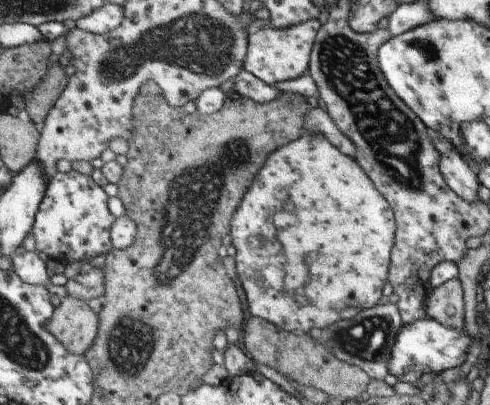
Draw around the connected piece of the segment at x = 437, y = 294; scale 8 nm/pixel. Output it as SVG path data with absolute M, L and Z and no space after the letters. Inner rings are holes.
M459 278L443 280L441 284L433 288L427 297L426 315L442 326L454 326L464 328L464 290Z

